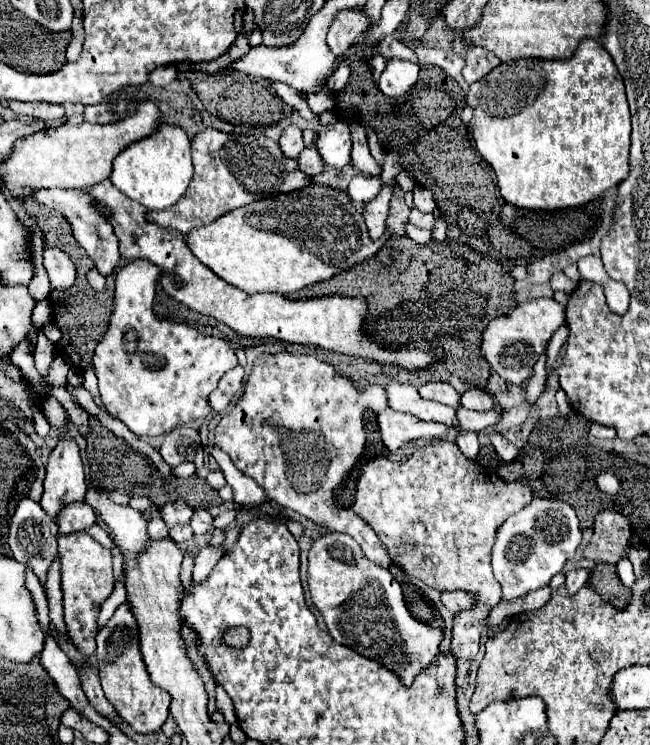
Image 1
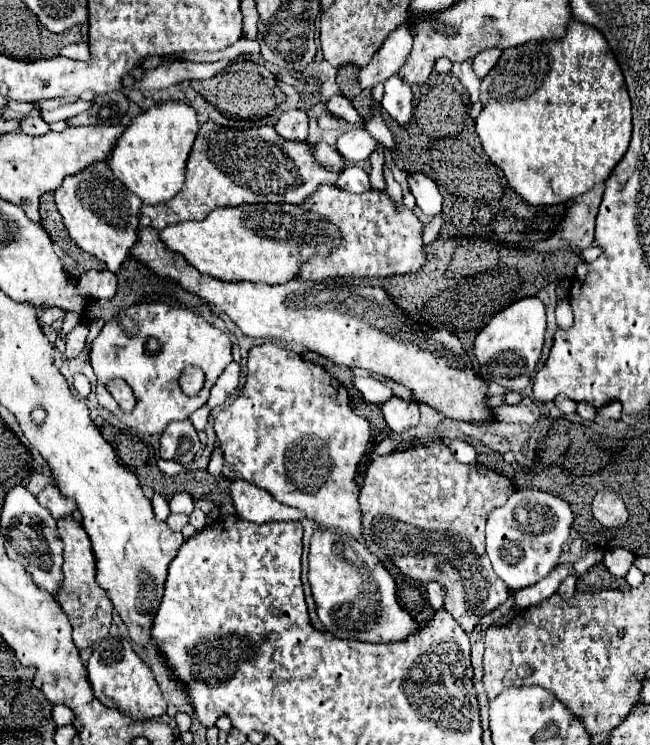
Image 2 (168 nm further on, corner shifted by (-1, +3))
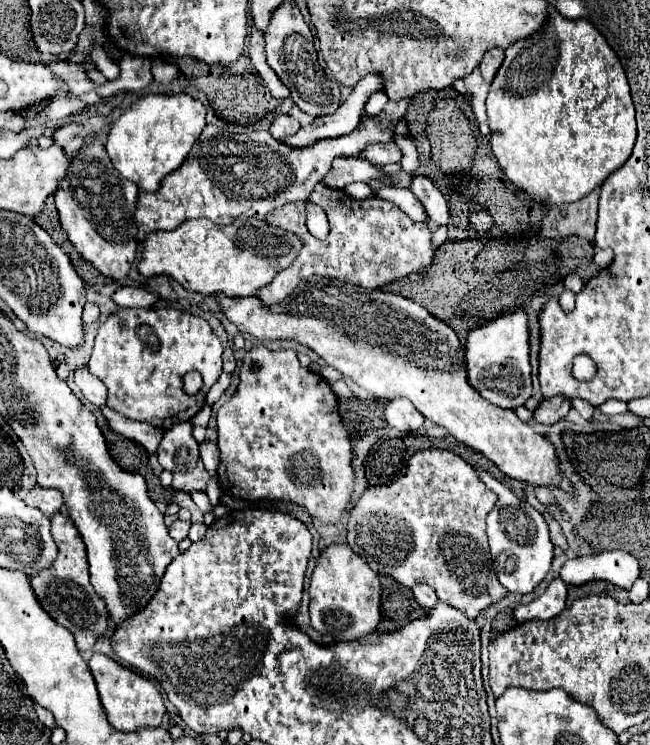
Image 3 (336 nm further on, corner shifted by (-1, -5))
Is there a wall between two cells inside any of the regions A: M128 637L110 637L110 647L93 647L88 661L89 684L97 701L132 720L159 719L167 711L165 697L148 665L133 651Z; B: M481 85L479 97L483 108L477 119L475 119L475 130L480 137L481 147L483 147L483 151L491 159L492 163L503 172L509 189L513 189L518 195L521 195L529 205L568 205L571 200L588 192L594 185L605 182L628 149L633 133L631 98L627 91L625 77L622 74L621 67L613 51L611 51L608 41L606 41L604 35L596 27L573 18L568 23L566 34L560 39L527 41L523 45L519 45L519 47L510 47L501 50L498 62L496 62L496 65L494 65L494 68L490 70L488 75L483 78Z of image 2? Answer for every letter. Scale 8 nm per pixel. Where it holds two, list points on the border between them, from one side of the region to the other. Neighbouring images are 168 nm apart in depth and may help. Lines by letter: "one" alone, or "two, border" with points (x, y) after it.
A: one
B: one

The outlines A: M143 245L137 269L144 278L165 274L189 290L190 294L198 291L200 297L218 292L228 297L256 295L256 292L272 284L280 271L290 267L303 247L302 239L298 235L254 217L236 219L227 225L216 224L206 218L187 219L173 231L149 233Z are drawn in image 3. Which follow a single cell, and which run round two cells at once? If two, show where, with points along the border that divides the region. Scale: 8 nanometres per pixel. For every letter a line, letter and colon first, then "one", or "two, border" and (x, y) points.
A: one

